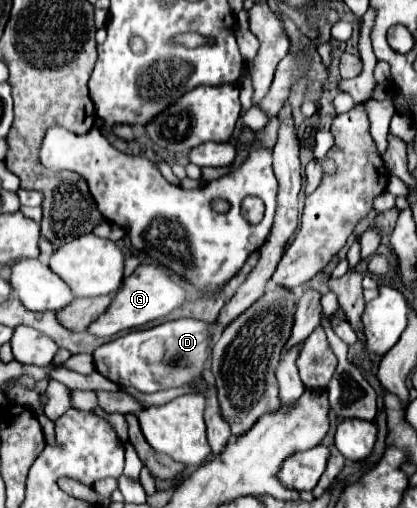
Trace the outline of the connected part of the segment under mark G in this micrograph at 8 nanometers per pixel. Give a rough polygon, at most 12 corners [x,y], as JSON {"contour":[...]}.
{"contour":[[141,264],[87,332],[109,338],[185,300],[165,268]]}

